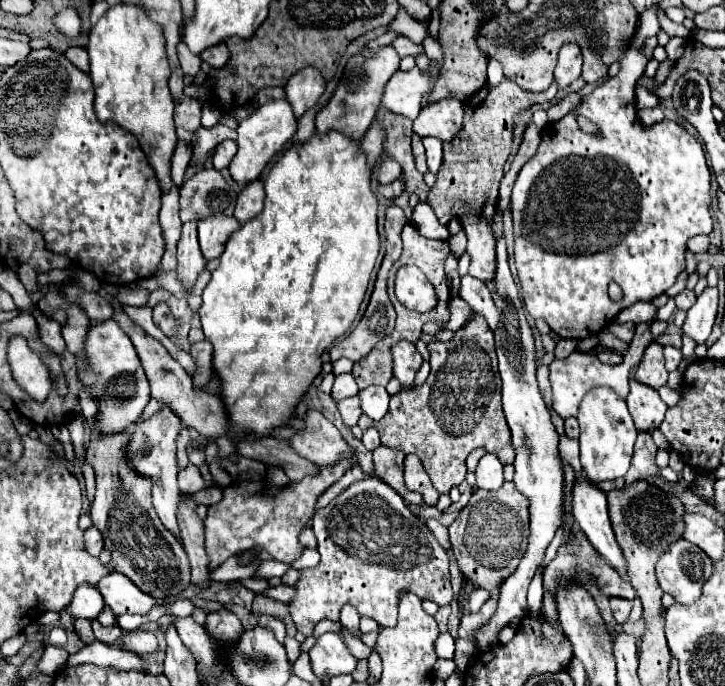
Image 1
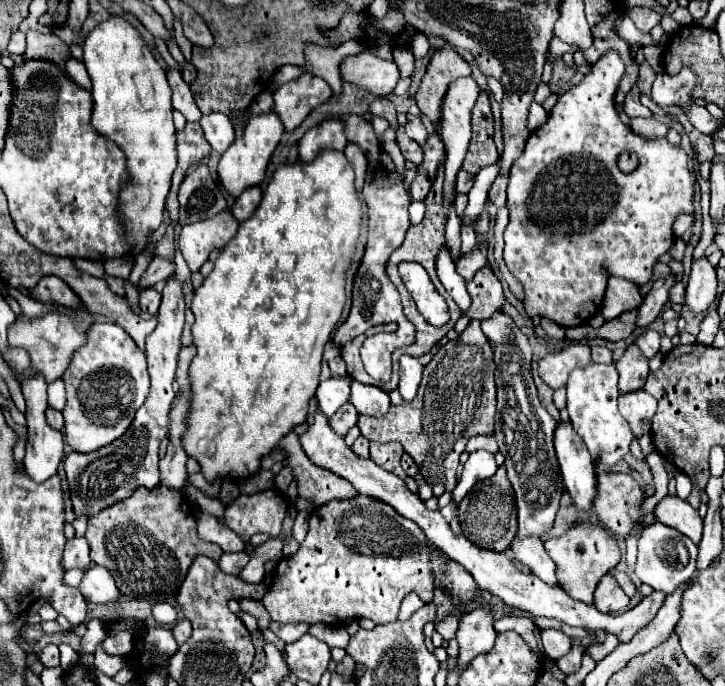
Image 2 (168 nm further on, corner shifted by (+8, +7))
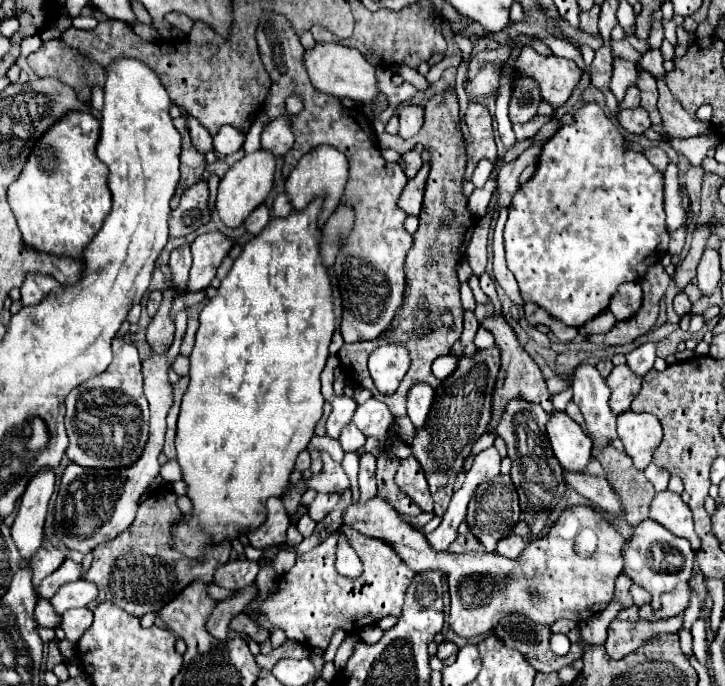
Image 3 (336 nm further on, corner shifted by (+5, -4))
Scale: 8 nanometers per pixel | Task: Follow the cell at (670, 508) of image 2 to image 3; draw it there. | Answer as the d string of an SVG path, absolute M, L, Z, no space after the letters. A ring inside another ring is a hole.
M662 490L656 492L652 504L650 504L650 518L662 524L666 530L674 532L680 538L686 538L696 552L700 548L700 538L694 532L694 522L692 522L692 512L690 508L682 502L680 494L672 490Z

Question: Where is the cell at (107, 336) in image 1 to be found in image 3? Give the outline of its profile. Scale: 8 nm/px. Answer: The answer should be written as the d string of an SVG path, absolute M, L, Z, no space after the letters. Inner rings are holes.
M128 340L112 342L114 360L100 374L68 394L66 430L70 446L66 456L84 468L130 468L148 440L148 400L142 388L142 364L138 350Z

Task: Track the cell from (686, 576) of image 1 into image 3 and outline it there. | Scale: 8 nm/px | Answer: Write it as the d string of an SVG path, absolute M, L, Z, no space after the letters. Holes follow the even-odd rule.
M642 520L638 526L634 526L632 538L624 544L624 574L634 580L634 584L648 590L654 598L654 602L664 592L672 592L676 584L688 582L692 574L694 564L694 552L688 544L688 540L674 536L664 526L660 526L656 520Z

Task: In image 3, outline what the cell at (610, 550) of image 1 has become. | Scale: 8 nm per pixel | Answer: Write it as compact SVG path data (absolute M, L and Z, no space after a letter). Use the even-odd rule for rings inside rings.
M554 410L546 424L548 440L552 452L564 470L586 472L586 464L592 458L592 440L582 432L582 428L566 414Z

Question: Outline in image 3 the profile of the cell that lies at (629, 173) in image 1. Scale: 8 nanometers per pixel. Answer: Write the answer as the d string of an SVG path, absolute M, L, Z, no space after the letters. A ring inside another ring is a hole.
M584 104L576 114L574 114L576 122L572 126L564 126L560 128L542 148L542 154L538 158L538 166L534 176L514 194L512 204L510 204L510 212L508 212L508 220L506 220L506 228L504 228L504 244L506 244L506 260L508 260L508 268L514 272L518 286L520 286L520 296L524 302L534 302L540 308L548 310L554 318L562 320L566 326L574 326L580 328L584 322L592 320L594 316L598 316L600 312L604 312L608 308L608 302L612 298L612 294L616 292L616 288L624 282L638 282L642 280L642 276L646 274L648 266L658 262L666 252L668 252L668 230L666 230L666 214L664 214L664 206L662 206L662 190L664 190L664 176L644 158L644 154L628 150L626 138L622 136L622 132L612 124L612 120L602 112L602 108L598 104Z

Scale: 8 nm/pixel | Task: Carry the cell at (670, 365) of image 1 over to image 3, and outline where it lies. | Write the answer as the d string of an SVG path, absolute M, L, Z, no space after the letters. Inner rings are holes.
M652 342L642 344L642 346L638 346L636 350L632 350L632 352L626 354L626 364L628 364L628 368L630 368L634 374L638 374L638 376L648 374L648 372L652 370L654 360L656 360L656 344L652 344Z

